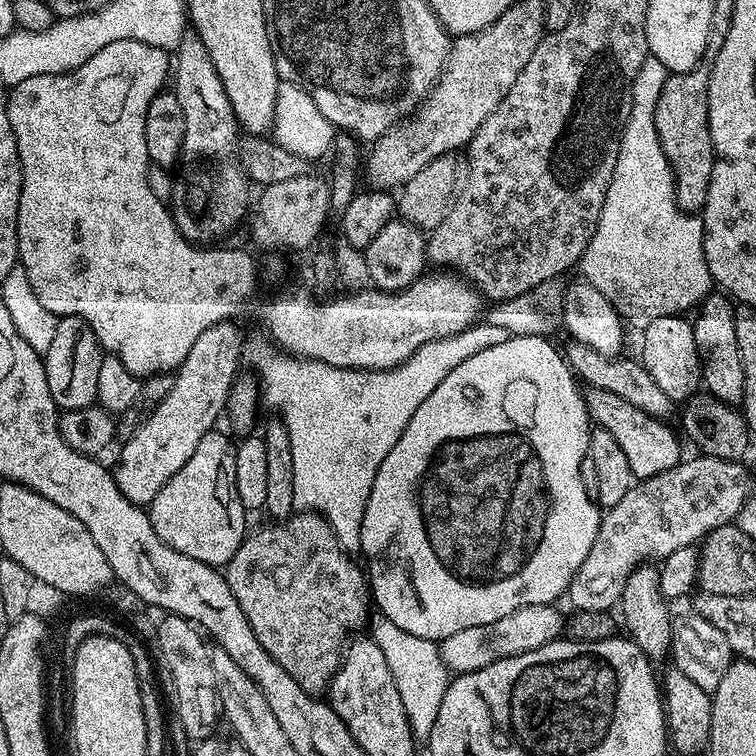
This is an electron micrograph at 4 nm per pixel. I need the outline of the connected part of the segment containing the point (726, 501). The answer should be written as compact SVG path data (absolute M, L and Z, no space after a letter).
M696 454L693 460L681 459L669 472L633 483L632 488L626 490L626 495L619 500L618 506L603 513L598 538L590 548L590 554L586 554L586 562L582 562L578 574L574 574L568 587L566 600L573 604L571 607L578 612L606 612L615 609L620 602L622 586L626 586L626 578L630 578L639 564L662 562L667 556L674 554L674 550L699 545L714 530L733 523L742 506L753 495L752 480L742 465L740 460L723 460Z

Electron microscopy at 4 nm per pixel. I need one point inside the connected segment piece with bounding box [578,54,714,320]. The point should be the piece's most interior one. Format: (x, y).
(647, 254)

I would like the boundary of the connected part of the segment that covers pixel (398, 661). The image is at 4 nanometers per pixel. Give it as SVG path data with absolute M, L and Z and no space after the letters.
M379 614L371 617L370 639L376 643L378 650L382 650L386 666L390 666L390 674L394 674L394 686L398 686L398 695L402 698L413 736L427 738L430 730L434 730L434 721L438 719L438 709L442 706L450 679L449 670L442 662L439 643L406 634L394 626L390 618Z

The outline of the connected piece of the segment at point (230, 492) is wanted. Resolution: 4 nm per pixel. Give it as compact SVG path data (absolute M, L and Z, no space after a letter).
M220 430L208 432L206 438L198 442L190 462L186 462L186 466L182 466L182 470L178 470L178 474L174 474L174 478L170 478L170 482L166 482L162 490L158 490L147 509L147 514L154 526L154 534L158 534L158 538L162 538L166 546L178 550L178 554L186 554L186 558L196 558L198 562L213 566L226 566L230 558L234 558L246 535L246 513L242 502L238 502L238 486L234 486L235 457L236 444L233 441L228 441Z

